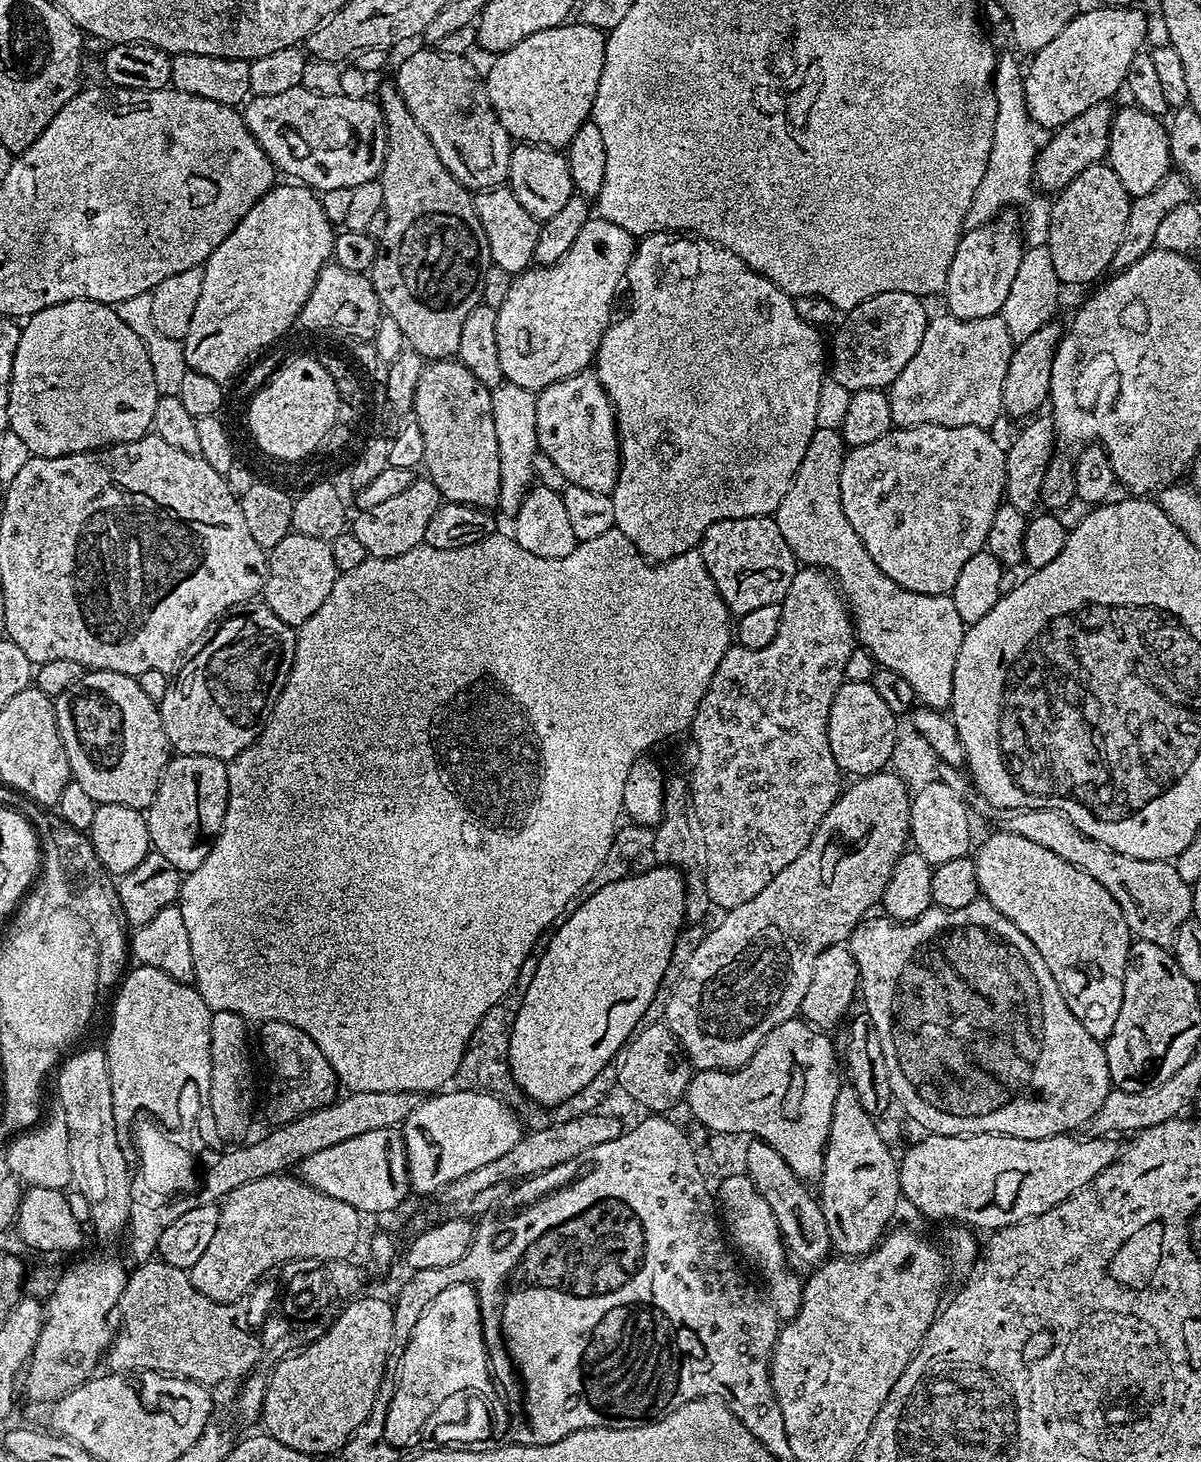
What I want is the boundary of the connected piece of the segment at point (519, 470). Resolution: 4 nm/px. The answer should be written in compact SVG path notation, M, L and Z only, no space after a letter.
M505 381L491 391L491 409L494 410L494 432L499 442L499 502L500 511L515 519L525 496L535 483L533 474L534 454L537 446L537 395L526 387L514 386Z

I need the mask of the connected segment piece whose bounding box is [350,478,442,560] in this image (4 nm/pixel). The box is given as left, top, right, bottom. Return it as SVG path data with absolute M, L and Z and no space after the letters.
M416 478L395 498L389 498L387 502L381 502L378 506L357 511L351 521L350 531L357 536L359 542L362 542L369 557L378 560L398 558L424 543L426 526L440 509L441 503L442 497L438 486L434 486L430 479Z

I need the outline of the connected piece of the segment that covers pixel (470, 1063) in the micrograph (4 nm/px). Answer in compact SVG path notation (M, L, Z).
M509 994L484 1015L466 1046L460 1063L458 1080L464 1083L461 1085L465 1089L490 1094L501 1100L503 1104L507 1104L513 1112L520 1114L523 1113L524 1104L526 1105L526 1097L522 1089L514 1082L508 1061L510 1034L518 1009L520 1009L520 996Z

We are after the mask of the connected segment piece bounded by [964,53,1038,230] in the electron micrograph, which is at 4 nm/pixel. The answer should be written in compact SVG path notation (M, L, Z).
M1001 53L997 59L995 74L993 76L993 88L995 90L996 114L994 124L994 137L991 138L990 158L987 159L986 173L982 176L974 198L971 200L970 210L964 219L966 230L976 229L980 225L988 224L1001 215L1012 203L1026 197L1028 192L1033 191L1035 183L1035 166L1038 143L1034 140L1036 134L1032 120L1029 118L1028 108L1025 105L1025 88L1023 69L1012 54Z

